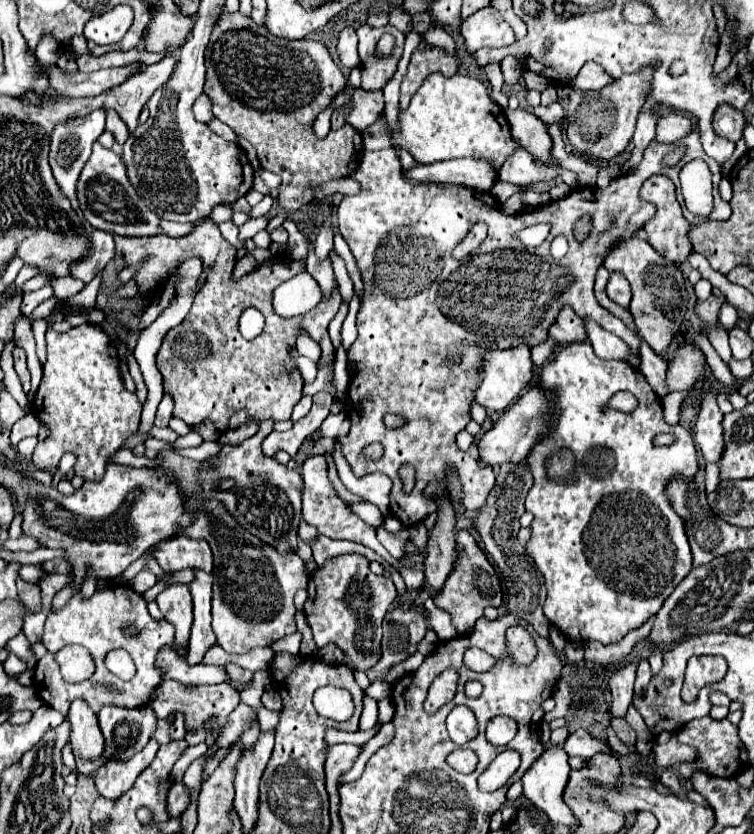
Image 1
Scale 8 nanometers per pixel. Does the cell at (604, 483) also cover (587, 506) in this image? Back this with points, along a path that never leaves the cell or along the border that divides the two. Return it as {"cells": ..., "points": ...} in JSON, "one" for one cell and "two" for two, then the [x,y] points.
{"cells":"one","points":[[597,494]]}

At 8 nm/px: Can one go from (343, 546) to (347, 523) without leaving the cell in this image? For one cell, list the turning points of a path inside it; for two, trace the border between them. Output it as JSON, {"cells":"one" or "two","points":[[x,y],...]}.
{"cells":"two","points":[[319,534],[329,537],[330,539],[346,540],[360,545],[364,545],[364,547],[373,549],[378,555],[380,555]]}

